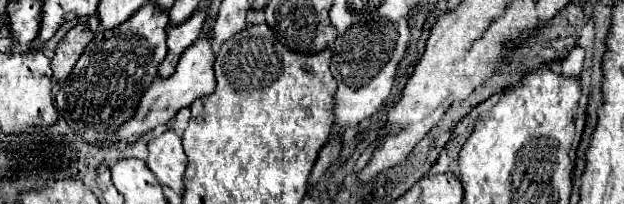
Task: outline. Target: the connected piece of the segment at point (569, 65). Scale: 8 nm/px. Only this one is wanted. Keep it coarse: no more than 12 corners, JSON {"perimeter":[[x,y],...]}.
{"perimeter":[[576,45],[562,61],[562,73],[578,77],[584,63],[584,49]]}

